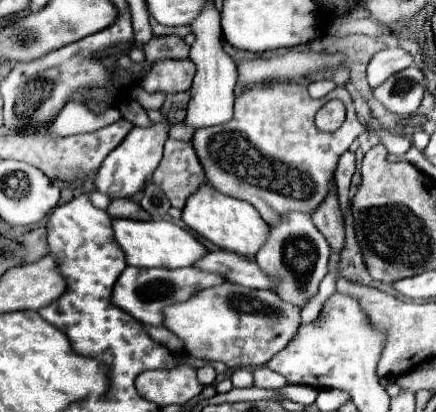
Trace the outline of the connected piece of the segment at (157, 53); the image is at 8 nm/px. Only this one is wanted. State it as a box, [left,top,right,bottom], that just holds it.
[142,35,190,63]

